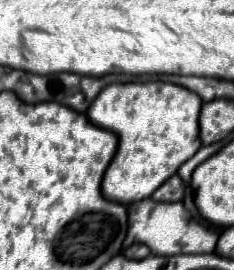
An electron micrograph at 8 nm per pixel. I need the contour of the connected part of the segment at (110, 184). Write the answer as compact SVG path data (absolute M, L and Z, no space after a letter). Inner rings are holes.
M156 80L106 86L86 112L96 126L114 132L120 140L116 156L104 174L102 194L122 204L150 198L202 146L198 136L200 106L200 96L170 82Z

